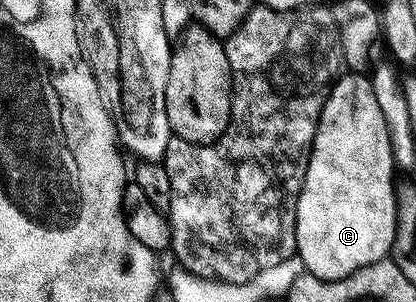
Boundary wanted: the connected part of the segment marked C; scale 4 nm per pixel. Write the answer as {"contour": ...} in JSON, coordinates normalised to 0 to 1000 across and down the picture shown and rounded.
{"contour":[[[829,238],[803,278],[752,467],[733,609],[714,649],[714,831],[736,897],[776,927],[815,927],[882,874],[928,864],[954,791],[954,632],[930,397],[901,331],[894,268],[868,238]]]}

